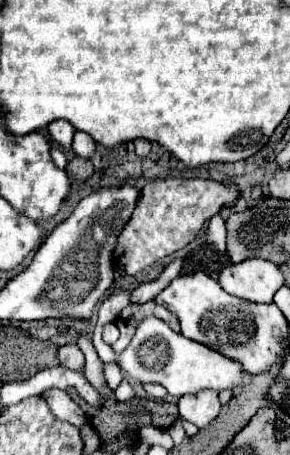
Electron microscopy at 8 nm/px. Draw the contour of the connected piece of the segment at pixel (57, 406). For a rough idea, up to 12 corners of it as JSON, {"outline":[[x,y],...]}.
{"outline":[[47,390],[43,398],[55,418],[83,426],[81,408],[61,390]]}

